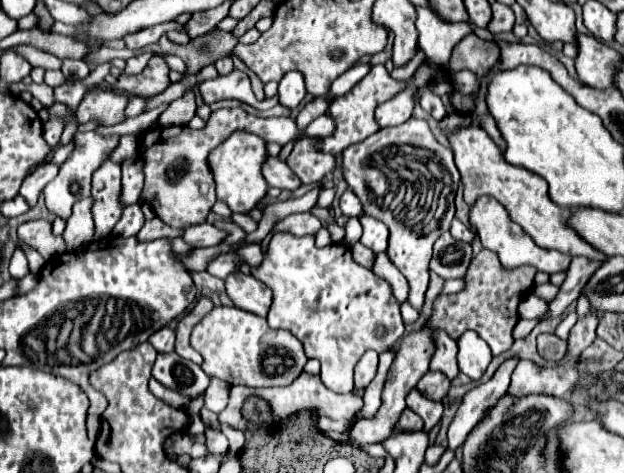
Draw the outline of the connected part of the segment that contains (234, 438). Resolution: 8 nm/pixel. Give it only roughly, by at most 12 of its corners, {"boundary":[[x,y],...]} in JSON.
{"boundary":[[226,424],[220,427],[229,451],[237,455],[245,444],[244,433]]}

